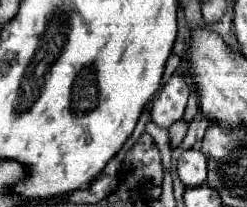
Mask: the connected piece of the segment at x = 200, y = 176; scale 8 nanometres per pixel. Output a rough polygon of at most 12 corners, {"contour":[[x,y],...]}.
{"contour":[[189,149],[179,157],[179,181],[199,187],[207,177],[201,151]]}

